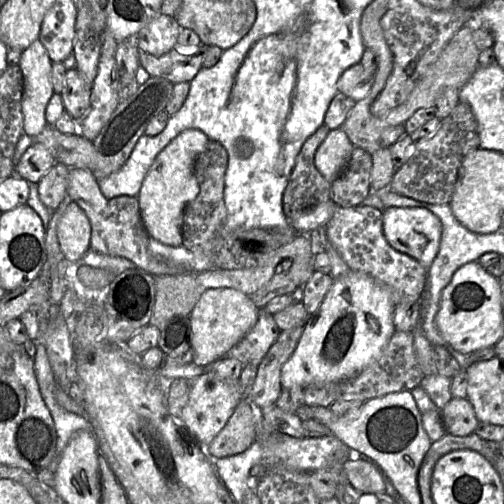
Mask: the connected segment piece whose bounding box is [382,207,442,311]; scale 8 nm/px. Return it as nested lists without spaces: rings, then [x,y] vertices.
[[[390,207],[383,211],[383,233],[389,245],[417,260],[427,273],[426,285],[420,299],[420,310],[427,310],[427,290],[429,286],[429,270],[436,257],[441,240],[442,224],[432,212],[420,207]]]

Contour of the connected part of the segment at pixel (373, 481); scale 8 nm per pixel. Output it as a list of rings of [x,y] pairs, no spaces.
[[[363,459],[345,460],[342,462],[343,470],[351,486],[361,494],[383,494],[385,484],[379,467]]]

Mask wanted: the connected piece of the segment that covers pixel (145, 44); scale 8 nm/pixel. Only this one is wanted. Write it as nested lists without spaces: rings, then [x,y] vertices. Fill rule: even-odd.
[[[158,14],[135,36],[138,50],[160,56],[177,45],[181,26],[175,17]]]

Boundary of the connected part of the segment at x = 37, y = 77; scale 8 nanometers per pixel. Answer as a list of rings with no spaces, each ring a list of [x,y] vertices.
[[[39,39],[22,51],[19,66],[23,75],[23,134],[37,136],[48,125],[45,111],[54,93],[51,84],[52,64]]]

